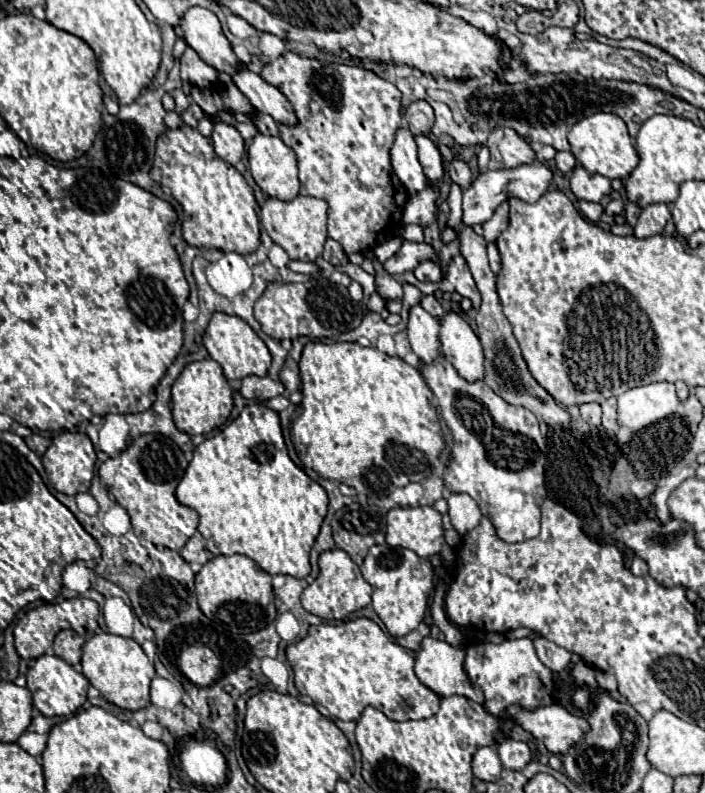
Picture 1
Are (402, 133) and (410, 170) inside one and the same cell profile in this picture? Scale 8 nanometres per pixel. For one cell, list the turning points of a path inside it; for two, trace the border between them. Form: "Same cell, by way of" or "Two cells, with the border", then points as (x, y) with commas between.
Same cell, by way of (413, 164)

